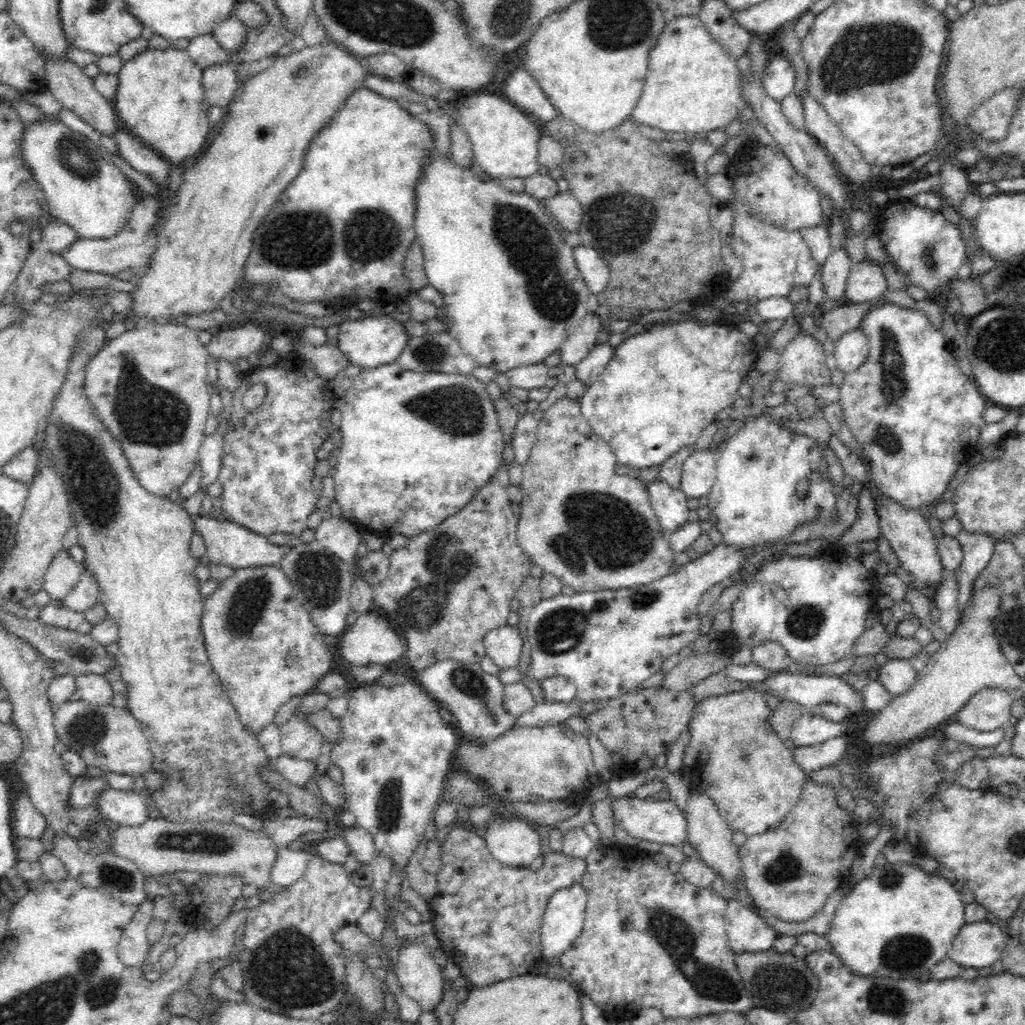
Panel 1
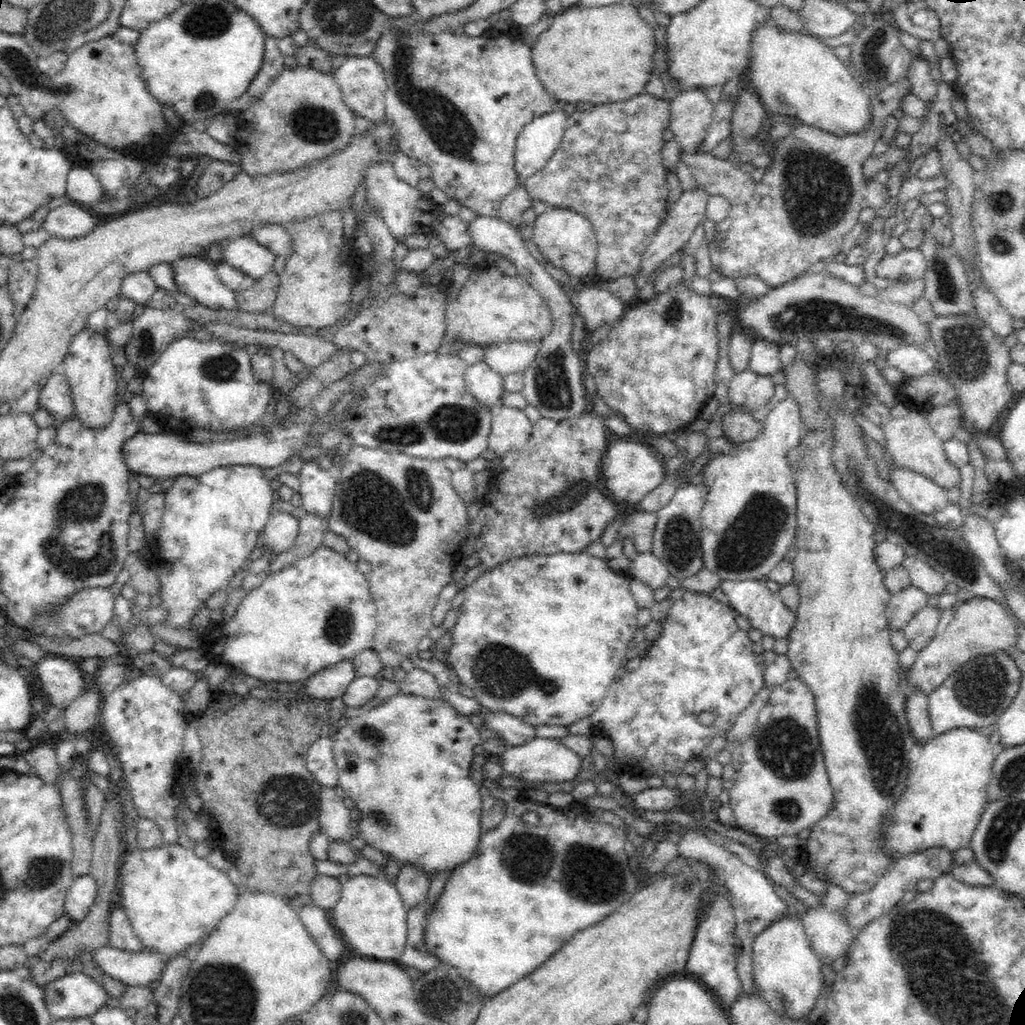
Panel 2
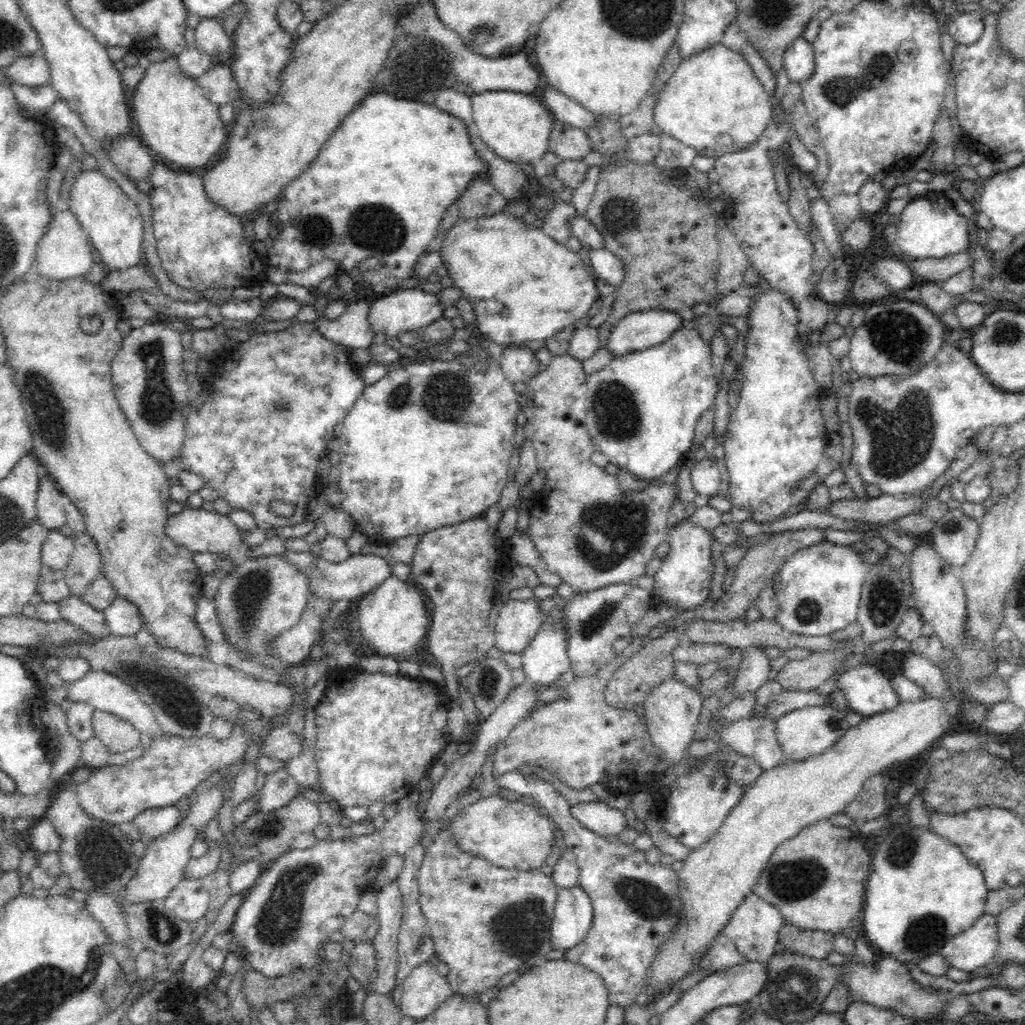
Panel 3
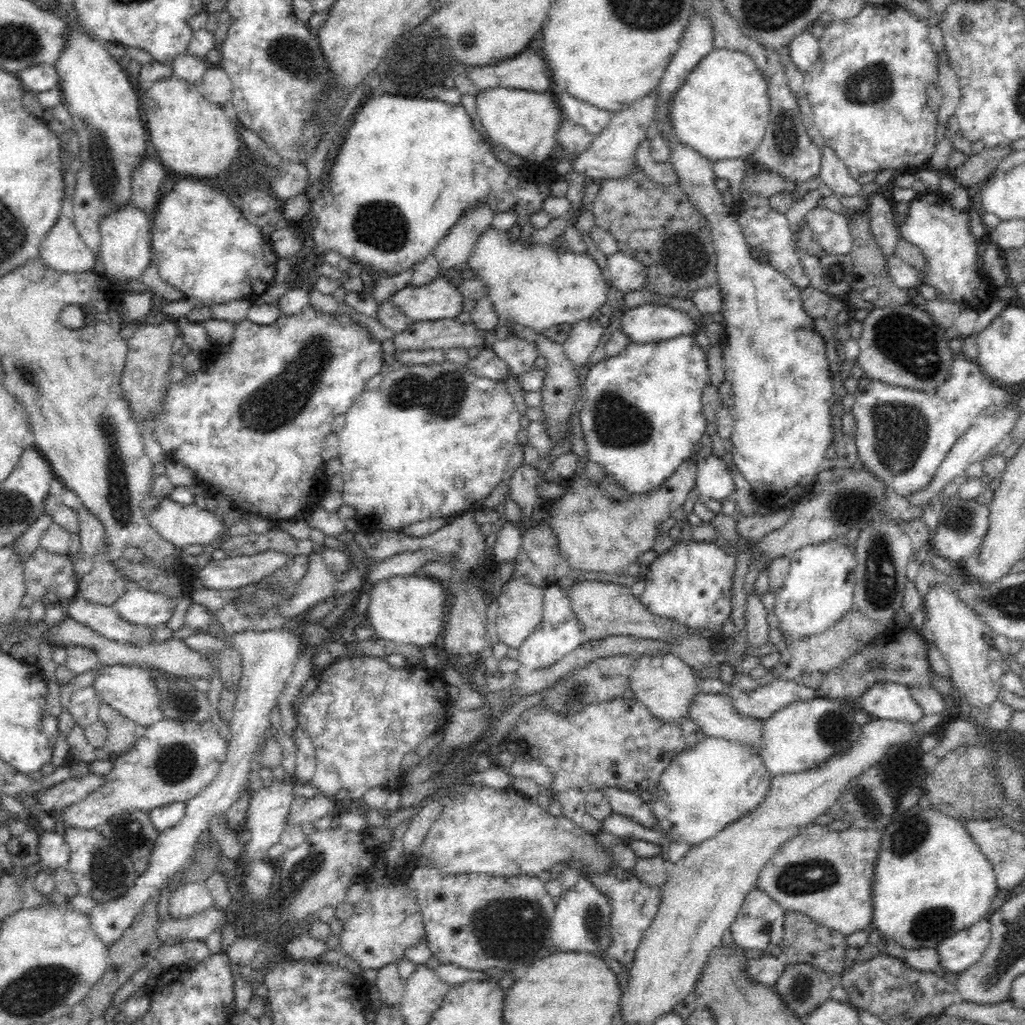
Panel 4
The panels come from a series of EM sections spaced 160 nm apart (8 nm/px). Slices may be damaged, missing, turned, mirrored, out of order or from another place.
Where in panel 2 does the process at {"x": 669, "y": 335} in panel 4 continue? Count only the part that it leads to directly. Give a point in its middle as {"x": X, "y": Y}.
{"x": 331, "y": 682}

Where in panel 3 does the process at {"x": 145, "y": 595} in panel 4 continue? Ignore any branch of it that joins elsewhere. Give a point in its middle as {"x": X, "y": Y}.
{"x": 123, "y": 619}

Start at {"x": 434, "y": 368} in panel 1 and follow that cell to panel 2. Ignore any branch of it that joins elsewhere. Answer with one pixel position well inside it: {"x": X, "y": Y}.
{"x": 513, "y": 732}

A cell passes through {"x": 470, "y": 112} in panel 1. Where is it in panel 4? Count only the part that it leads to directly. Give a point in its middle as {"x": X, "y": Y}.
{"x": 526, "y": 122}

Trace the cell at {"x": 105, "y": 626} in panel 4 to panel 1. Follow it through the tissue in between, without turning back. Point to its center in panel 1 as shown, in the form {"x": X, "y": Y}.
{"x": 54, "y": 614}

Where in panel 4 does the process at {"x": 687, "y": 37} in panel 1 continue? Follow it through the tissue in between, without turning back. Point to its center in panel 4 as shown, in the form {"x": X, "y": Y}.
{"x": 722, "y": 111}

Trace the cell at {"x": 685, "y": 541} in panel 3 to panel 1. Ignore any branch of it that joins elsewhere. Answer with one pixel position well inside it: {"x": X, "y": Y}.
{"x": 670, "y": 504}

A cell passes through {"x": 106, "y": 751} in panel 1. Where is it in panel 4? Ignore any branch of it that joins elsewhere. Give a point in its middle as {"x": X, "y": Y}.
{"x": 120, "y": 738}

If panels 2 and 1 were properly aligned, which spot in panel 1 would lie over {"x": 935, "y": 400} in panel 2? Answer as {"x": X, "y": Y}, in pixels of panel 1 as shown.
{"x": 111, "y": 786}

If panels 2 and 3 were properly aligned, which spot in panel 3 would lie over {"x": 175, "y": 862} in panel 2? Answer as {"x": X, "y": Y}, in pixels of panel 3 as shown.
{"x": 710, "y": 129}

